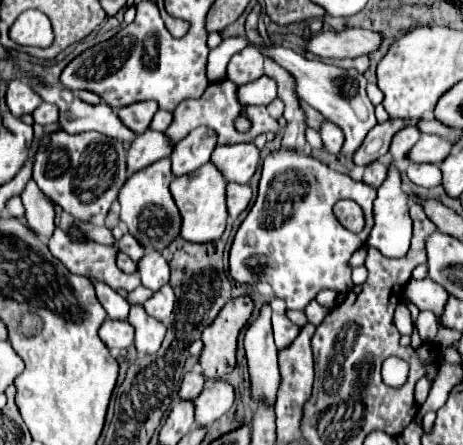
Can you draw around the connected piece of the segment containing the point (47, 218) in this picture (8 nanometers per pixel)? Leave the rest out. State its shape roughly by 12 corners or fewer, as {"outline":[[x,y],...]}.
{"outline":[[31,179],[21,199],[26,224],[48,242],[55,211]]}

